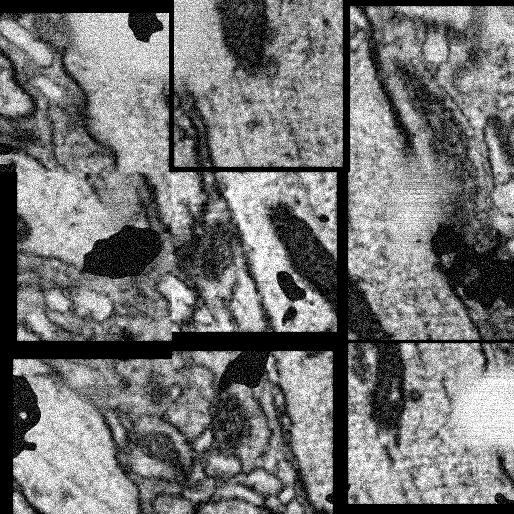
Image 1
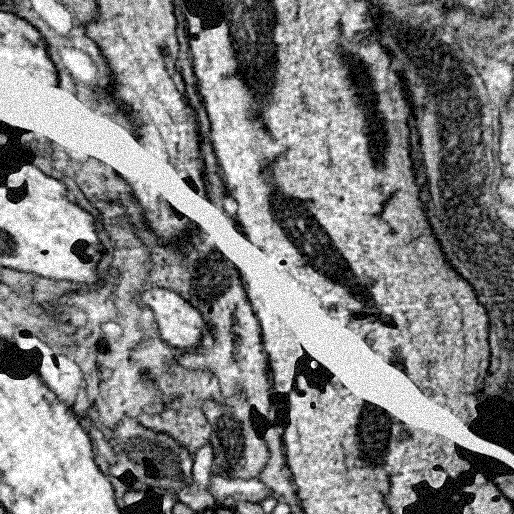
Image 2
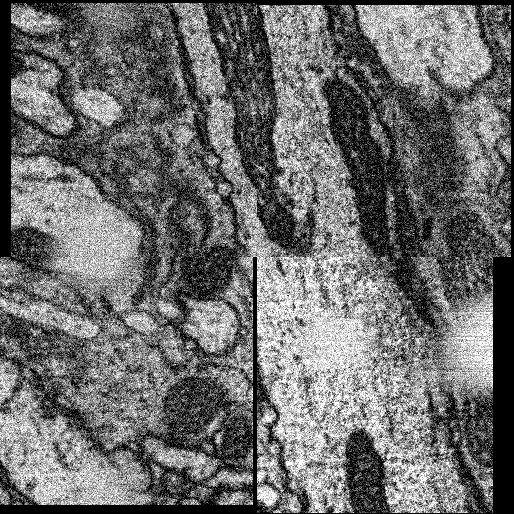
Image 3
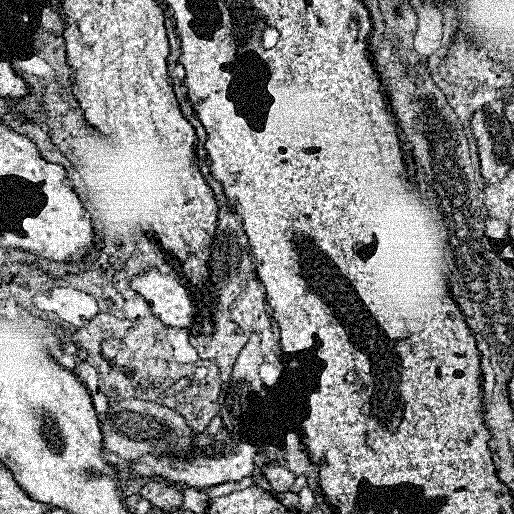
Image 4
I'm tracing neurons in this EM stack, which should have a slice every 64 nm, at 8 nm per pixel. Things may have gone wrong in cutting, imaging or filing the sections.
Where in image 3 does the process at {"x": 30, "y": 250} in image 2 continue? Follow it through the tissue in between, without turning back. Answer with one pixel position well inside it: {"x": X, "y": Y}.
{"x": 51, "y": 218}

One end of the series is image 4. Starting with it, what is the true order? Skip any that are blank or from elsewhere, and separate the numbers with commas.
4, 1, 2, 3

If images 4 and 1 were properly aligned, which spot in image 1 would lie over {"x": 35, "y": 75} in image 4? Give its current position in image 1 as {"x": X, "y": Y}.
{"x": 32, "y": 87}

